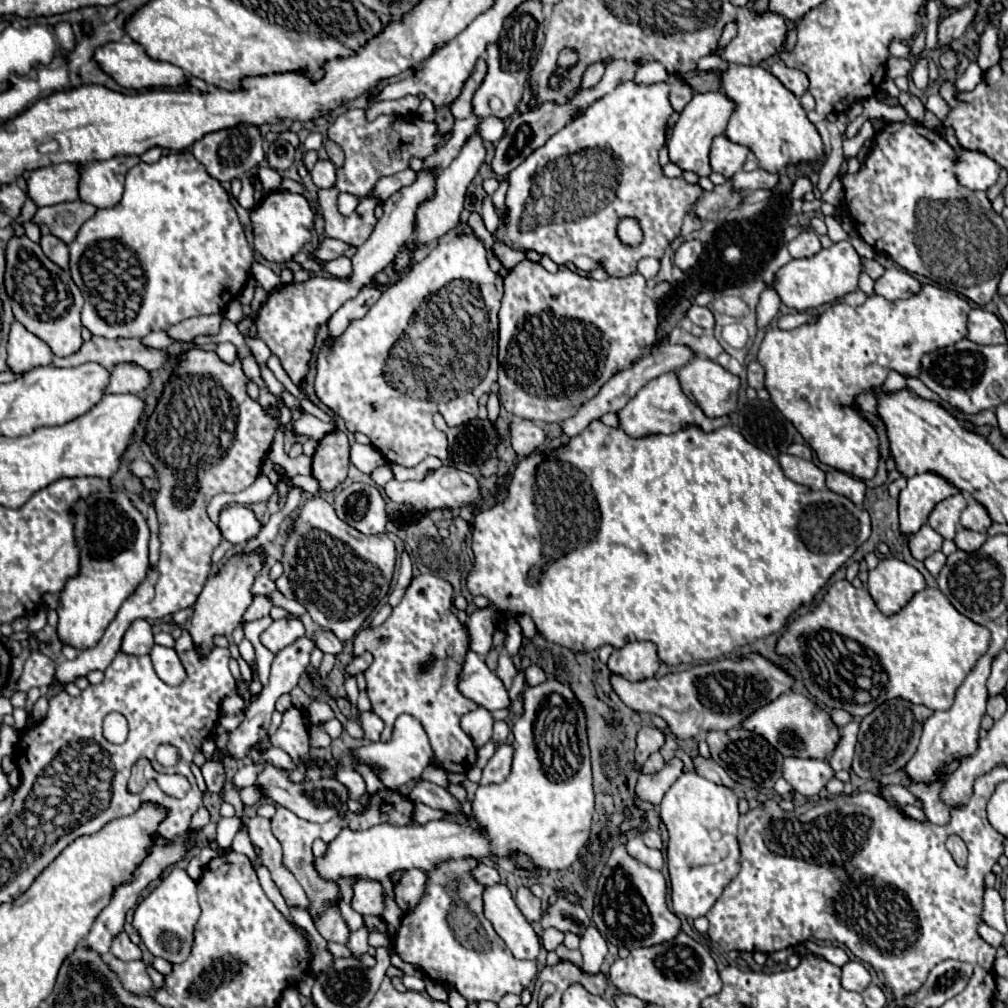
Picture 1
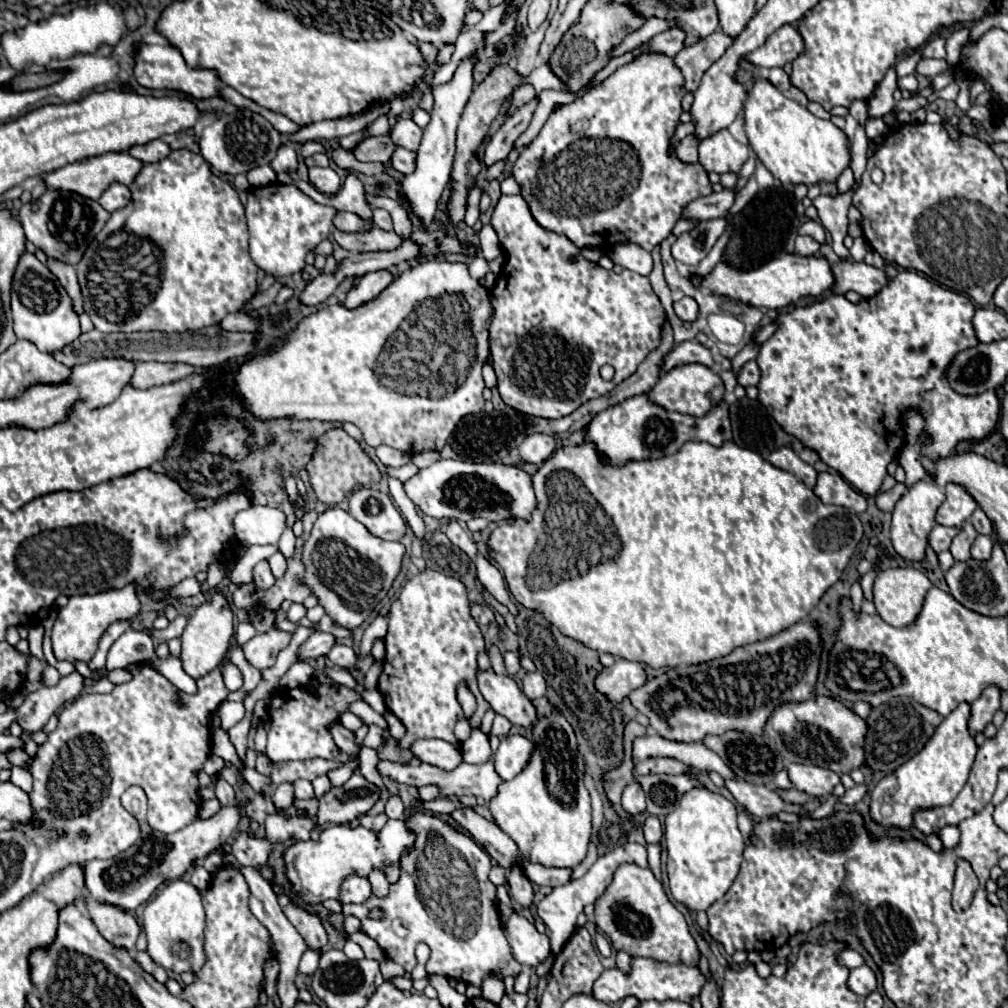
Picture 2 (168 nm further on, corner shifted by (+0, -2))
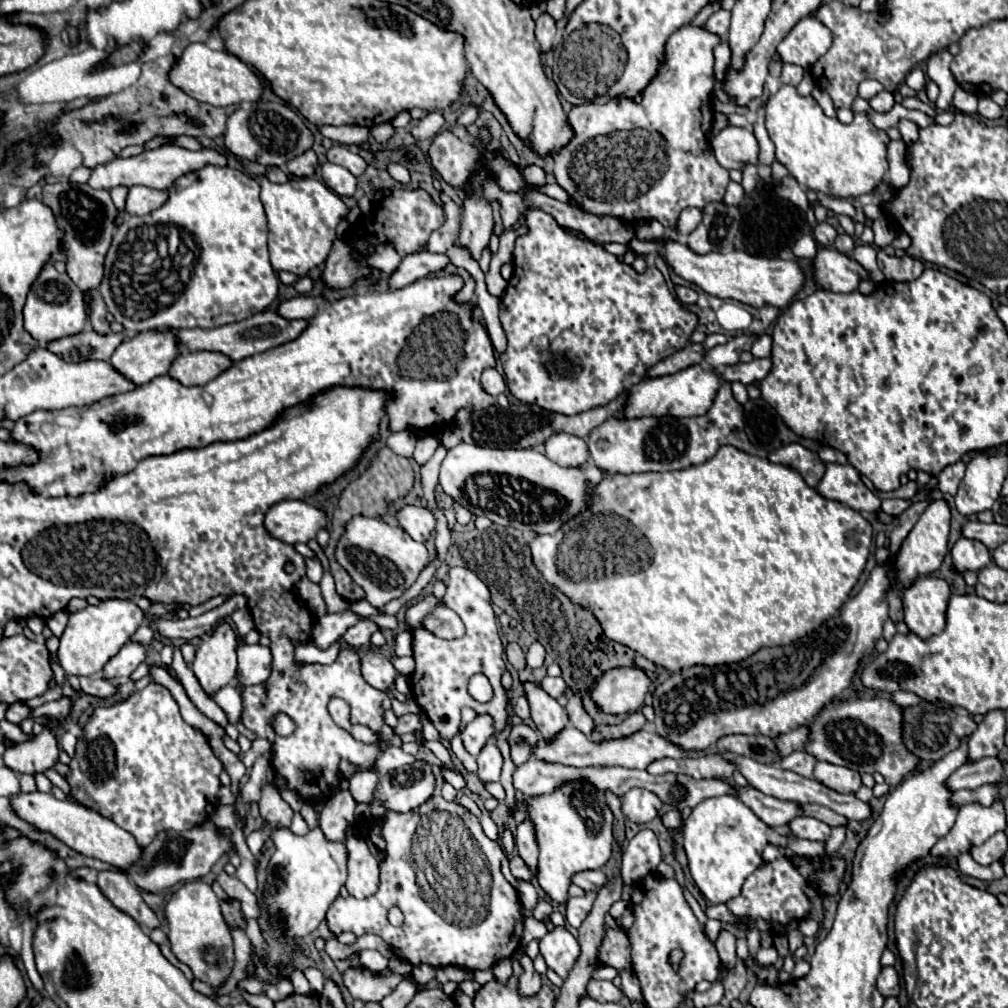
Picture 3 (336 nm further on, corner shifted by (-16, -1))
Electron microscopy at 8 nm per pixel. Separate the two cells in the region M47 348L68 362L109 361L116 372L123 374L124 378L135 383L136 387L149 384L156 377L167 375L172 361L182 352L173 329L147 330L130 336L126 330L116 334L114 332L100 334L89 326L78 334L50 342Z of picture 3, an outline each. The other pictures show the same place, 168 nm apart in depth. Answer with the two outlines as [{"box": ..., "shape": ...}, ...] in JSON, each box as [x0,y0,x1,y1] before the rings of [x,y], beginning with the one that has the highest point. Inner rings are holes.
[{"box":[47,326,129,363],"shape":[[[88,326],[78,334],[50,342],[47,344],[47,348],[68,362],[77,363],[88,360],[107,362],[110,361],[116,348],[129,336],[129,332],[126,330],[116,334],[114,332],[100,334]]]},{"box":[109,329,182,386],"shape":[[[173,329],[165,330],[147,330],[136,335],[129,336],[124,340],[112,356],[109,364],[116,372],[123,374],[124,378],[135,383],[135,386],[149,384],[156,377],[167,375],[172,361],[182,352],[178,345],[175,331]]]}]

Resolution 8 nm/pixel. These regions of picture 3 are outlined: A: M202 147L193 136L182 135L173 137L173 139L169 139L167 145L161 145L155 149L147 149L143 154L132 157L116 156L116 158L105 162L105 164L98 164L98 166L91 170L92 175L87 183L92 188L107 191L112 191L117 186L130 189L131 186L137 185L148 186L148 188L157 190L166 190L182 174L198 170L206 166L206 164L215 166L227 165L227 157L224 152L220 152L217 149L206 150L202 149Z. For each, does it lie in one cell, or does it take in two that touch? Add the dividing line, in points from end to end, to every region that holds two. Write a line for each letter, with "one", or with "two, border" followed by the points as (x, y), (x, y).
A: two, border (167, 145), (178, 145), (185, 149), (193, 150), (201, 149)

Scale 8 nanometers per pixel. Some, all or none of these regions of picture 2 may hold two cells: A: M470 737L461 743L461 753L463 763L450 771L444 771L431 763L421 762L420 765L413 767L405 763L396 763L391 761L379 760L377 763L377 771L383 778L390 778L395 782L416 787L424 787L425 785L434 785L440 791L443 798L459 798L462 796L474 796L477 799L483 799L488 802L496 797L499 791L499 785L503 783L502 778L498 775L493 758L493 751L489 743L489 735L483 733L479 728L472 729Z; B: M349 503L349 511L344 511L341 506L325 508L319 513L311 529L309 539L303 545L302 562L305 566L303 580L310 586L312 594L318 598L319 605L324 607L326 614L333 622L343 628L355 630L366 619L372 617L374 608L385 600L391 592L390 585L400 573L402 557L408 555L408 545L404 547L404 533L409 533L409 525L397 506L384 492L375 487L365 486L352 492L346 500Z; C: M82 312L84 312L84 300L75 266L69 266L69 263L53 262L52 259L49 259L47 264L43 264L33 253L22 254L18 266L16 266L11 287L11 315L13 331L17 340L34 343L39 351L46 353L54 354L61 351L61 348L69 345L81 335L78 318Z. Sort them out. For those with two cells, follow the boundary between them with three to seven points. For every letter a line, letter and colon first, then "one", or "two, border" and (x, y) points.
A: two, border (491, 760), (478, 763), (463, 762)
B: two, border (348, 512), (373, 534), (388, 540), (403, 541)
C: two, border (47, 264), (47, 268), (63, 288), (71, 303), (71, 308), (78, 316)

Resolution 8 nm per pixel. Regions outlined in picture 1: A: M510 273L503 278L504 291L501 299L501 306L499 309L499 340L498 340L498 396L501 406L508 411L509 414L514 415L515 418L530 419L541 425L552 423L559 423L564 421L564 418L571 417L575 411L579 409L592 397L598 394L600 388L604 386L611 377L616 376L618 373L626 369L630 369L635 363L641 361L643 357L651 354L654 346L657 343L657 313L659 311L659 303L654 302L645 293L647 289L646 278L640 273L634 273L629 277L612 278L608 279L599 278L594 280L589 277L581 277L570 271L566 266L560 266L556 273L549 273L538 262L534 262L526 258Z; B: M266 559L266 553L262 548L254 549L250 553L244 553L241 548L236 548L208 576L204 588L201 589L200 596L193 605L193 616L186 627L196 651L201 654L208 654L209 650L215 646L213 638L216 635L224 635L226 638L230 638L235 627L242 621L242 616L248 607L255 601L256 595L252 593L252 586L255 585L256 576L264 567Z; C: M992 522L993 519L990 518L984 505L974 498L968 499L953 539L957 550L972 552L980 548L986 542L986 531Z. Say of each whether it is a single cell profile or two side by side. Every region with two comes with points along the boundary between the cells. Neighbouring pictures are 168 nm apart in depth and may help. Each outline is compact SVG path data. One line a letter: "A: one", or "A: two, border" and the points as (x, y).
A: one
B: one
C: two, border (959, 526), (966, 526), (985, 534)

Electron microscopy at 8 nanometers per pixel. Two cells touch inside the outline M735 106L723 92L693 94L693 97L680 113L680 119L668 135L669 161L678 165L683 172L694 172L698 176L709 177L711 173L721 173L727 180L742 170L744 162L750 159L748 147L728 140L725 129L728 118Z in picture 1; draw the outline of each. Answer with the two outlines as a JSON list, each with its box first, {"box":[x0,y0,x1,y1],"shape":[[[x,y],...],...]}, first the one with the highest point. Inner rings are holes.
[{"box":[668,92,735,177],"shape":[[[723,92],[693,94],[693,97],[680,113],[680,119],[668,135],[669,161],[678,165],[683,172],[694,172],[698,176],[709,177],[712,172],[709,163],[709,151],[714,137],[725,134],[728,118],[735,106]]]},{"box":[709,134,750,180],"shape":[[[725,134],[714,137],[709,151],[712,172],[721,173],[727,180],[740,172],[750,157],[748,147],[728,140]]]}]

